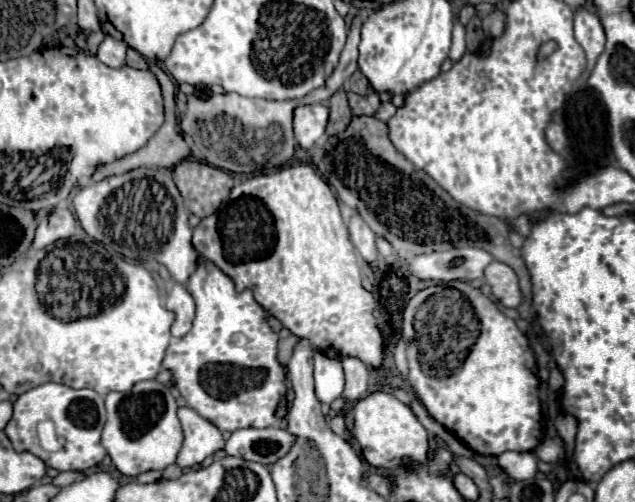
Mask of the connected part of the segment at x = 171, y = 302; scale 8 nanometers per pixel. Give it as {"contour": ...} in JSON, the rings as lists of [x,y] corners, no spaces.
{"contour":[[[176,283],[166,297],[166,307],[176,313],[176,321],[172,325],[174,337],[184,337],[192,329],[192,321],[196,317],[196,303],[188,289],[182,283]]]}

